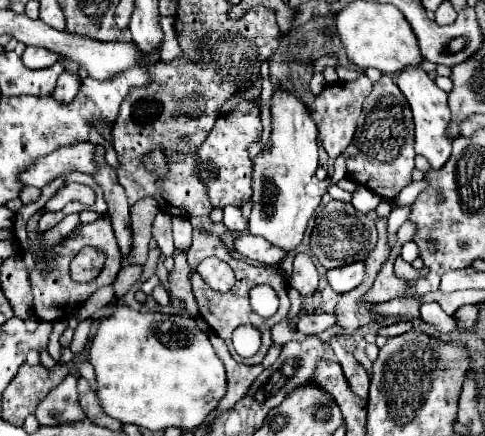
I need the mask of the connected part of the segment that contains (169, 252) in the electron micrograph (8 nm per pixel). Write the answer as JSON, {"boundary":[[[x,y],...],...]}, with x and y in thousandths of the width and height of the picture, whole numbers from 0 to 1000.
{"boundary":[[[326,489],[318,511],[313,511],[313,539],[326,557],[326,567],[334,571],[334,580],[342,589],[359,585],[359,557],[355,557],[355,516],[351,516],[351,493],[342,489]]]}

